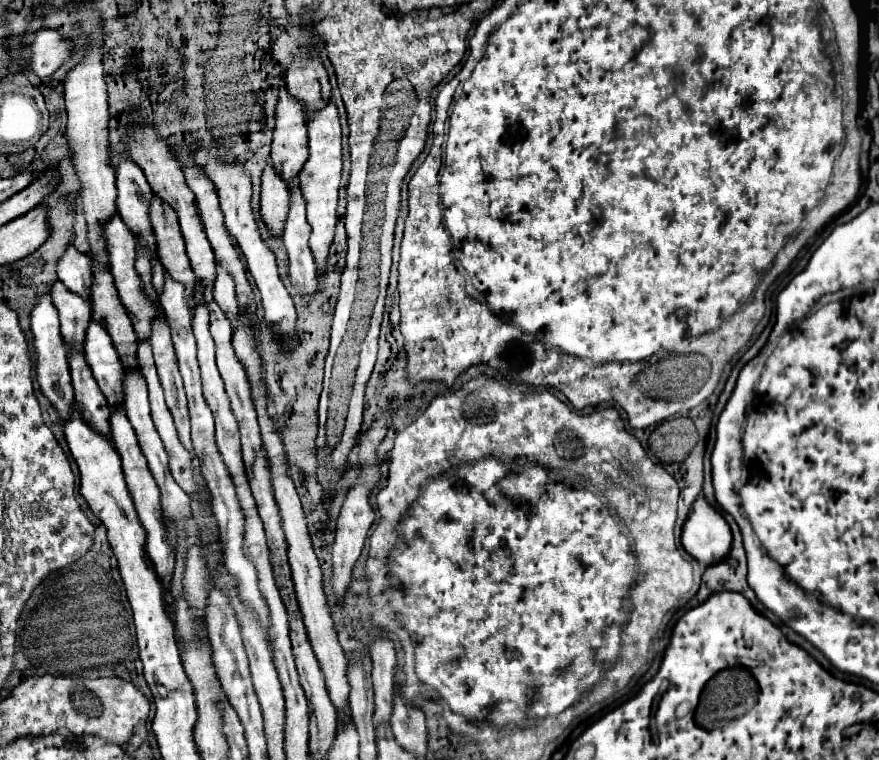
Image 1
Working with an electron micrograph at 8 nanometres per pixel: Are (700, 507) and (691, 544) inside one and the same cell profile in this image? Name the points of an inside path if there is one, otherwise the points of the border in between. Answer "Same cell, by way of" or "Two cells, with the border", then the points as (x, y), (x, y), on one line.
Same cell, by way of (695, 526)

